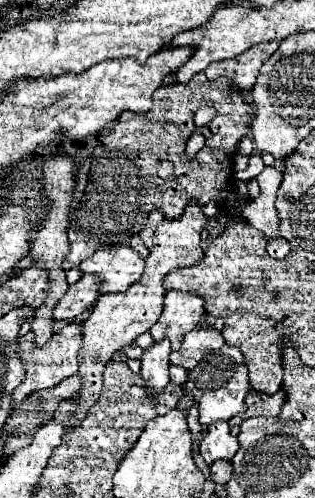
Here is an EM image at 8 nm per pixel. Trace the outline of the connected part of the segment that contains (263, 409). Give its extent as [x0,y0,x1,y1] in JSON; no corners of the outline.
[228,390,285,426]

